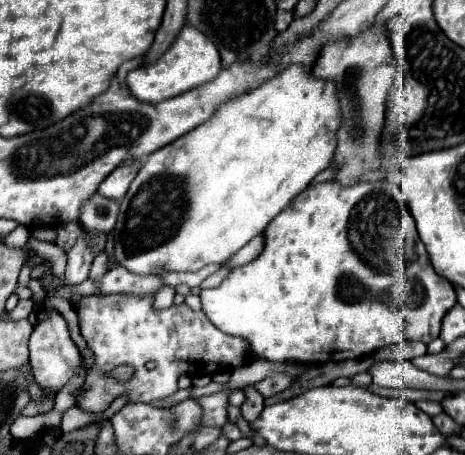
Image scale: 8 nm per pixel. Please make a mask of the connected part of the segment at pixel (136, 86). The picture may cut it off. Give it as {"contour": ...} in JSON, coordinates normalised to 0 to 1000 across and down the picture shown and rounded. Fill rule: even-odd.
{"contour":[[[400,55],[383,73],[378,95],[370,95],[366,108],[340,134],[280,156],[271,169],[271,182],[297,222],[344,226],[465,174],[469,160],[473,160],[473,116],[456,95],[456,86],[430,73],[426,64],[413,64]]]}

